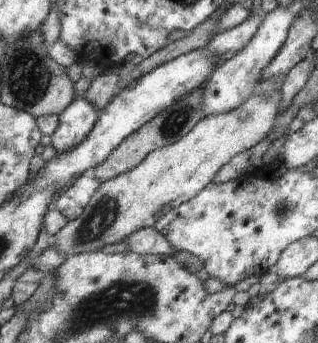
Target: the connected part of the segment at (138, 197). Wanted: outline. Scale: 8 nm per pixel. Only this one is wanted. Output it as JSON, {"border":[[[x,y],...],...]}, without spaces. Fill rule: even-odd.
{"border":[[[280,89],[271,96],[255,96],[247,98],[237,109],[233,111],[207,116],[201,119],[187,135],[178,139],[175,143],[156,149],[146,155],[146,158],[131,171],[101,182],[95,195],[91,197],[89,205],[77,219],[67,222],[52,238],[53,247],[66,258],[80,253],[97,252],[105,245],[113,245],[126,240],[132,233],[143,228],[153,228],[158,219],[164,216],[170,209],[184,204],[193,199],[209,183],[214,181],[214,175],[230,159],[239,155],[242,151],[249,150],[257,145],[272,131],[276,125],[278,107],[280,106]]]}

